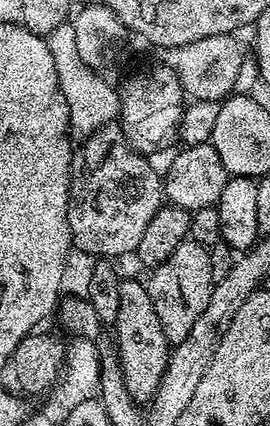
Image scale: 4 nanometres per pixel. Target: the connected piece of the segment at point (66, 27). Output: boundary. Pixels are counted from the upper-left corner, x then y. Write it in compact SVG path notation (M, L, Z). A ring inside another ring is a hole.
M66 23L58 27L54 32L49 33L47 38L50 47L50 55L54 55L54 67L58 71L58 83L62 87L62 95L66 95L66 103L70 107L71 132L77 138L83 139L89 137L91 133L98 131L106 124L115 122L120 115L120 97L117 90L107 85L100 77L95 77L95 72L89 71L82 63L78 55L78 43L74 39L74 27L71 23Z

